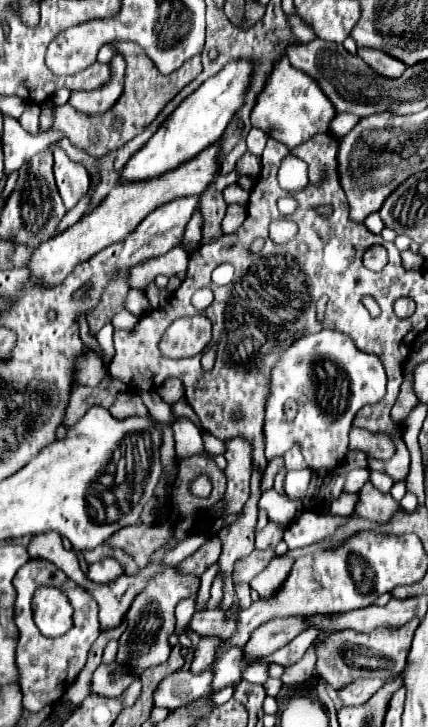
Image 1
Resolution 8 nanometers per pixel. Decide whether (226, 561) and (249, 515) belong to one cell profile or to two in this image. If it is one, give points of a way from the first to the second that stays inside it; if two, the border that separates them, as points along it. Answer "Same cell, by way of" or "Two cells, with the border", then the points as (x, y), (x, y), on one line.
Same cell, by way of (240, 539)

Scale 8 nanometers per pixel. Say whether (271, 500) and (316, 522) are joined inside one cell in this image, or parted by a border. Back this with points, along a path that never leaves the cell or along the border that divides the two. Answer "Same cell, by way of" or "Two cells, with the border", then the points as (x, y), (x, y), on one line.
Two cells, with the border (284, 527), (288, 526), (290, 523), (293, 523), (298, 517), (300, 517), (303, 510)

